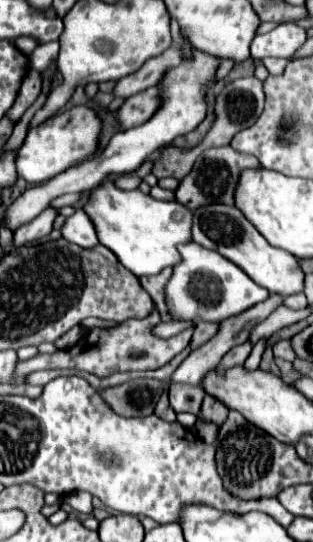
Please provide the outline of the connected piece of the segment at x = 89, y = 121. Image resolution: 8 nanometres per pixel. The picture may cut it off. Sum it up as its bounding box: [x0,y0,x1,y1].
[16,107,100,184]

